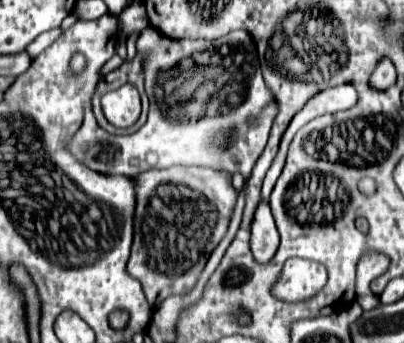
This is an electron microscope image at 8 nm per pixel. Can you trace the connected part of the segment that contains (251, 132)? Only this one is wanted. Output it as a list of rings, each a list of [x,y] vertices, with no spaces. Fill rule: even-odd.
[[[148,27],[142,31],[138,39],[138,51],[144,53],[150,51],[150,55],[146,57],[146,93],[150,99],[148,121],[136,133],[122,135],[122,137],[110,135],[96,123],[92,105],[86,105],[82,127],[78,129],[74,141],[70,143],[70,151],[78,157],[78,161],[104,175],[134,177],[134,173],[140,173],[142,169],[172,167],[172,165],[180,165],[184,159],[184,163],[192,163],[192,165],[218,167],[230,173],[238,171],[248,179],[256,159],[262,155],[268,143],[272,123],[278,115],[278,101],[262,79],[258,51],[252,35],[246,29],[238,29],[214,41],[184,39],[174,43],[168,37],[160,37],[160,31],[156,31],[154,27]],[[220,131],[234,131],[236,139],[232,141],[232,145],[220,149],[218,139],[214,141],[214,133],[218,135]]]

